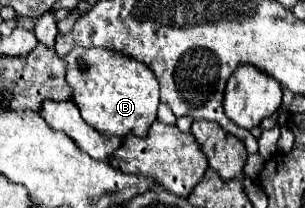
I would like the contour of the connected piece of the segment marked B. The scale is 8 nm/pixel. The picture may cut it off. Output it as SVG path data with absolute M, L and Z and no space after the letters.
M102 47L74 49L66 61L66 81L72 85L74 103L88 125L106 135L124 137L132 133L144 137L146 129L156 119L156 109L160 103L158 81L148 65Z

